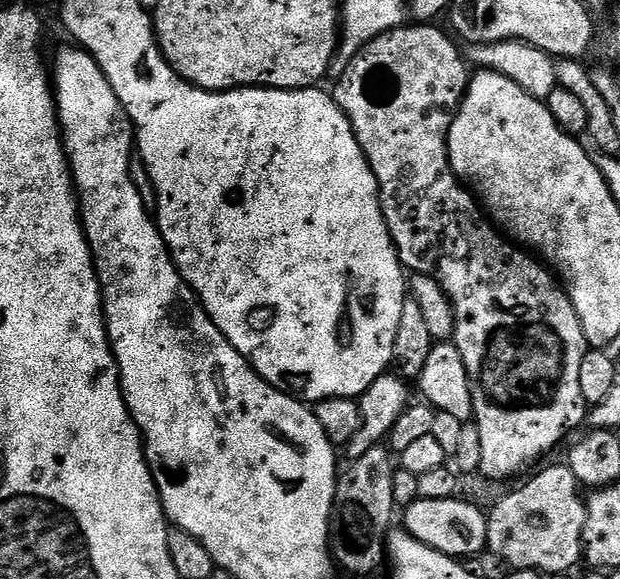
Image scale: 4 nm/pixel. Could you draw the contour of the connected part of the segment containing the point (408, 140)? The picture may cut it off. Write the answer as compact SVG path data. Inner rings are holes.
M405 24L397 30L391 30L378 36L370 44L366 44L366 48L362 48L362 52L358 52L358 56L354 56L352 63L344 69L344 75L335 83L334 97L342 108L342 112L350 120L358 144L364 155L368 157L370 168L378 180L380 207L384 213L392 243L396 245L396 252L400 255L401 263L409 271L437 278L442 284L446 296L452 301L452 306L456 309L454 345L458 348L458 352L462 352L462 360L466 363L466 372L470 376L474 412L476 413L474 425L478 428L478 436L482 436L482 464L479 473L500 482L503 478L512 478L515 474L522 473L531 462L536 462L543 454L550 453L563 440L564 434L578 429L583 422L586 422L590 414L590 407L582 396L582 384L579 379L582 376L582 360L588 354L590 347L582 332L578 312L574 312L574 304L568 299L568 291L558 281L557 275L547 265L537 261L531 253L525 252L519 245L509 241L490 221L489 215L482 209L481 203L474 197L471 189L463 185L455 172L452 171L452 165L448 159L448 133L452 127L452 119L460 111L460 103L464 101L464 95L468 93L469 63L466 58L466 63L464 63L459 48L436 27L436 24L412 25L416 26Z

